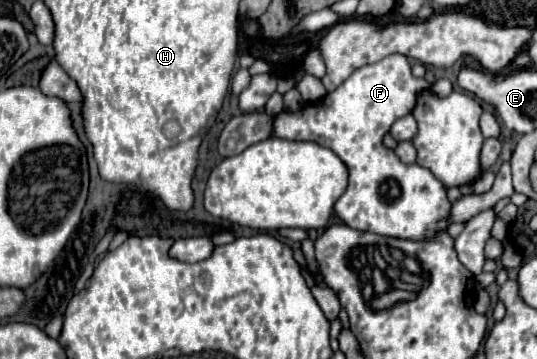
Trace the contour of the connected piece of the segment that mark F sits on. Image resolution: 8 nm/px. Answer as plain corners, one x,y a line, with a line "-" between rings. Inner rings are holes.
388,55
378,63
364,65
356,69
336,91
328,93
316,103
306,103
300,111
282,111
274,117
274,131
272,137
282,137
290,141
314,141
322,147
332,149
348,167
348,187
344,195
336,201
334,213
350,227
360,231
370,231
388,237
400,239
430,239
428,235
434,233
440,223
448,217
450,201
446,197
446,187
424,167
420,165
406,165
398,159
392,149
384,147
384,135
390,131
392,123
398,117
412,113
414,103
418,99
418,91
430,89
426,79
416,79
410,71
410,63
404,55

